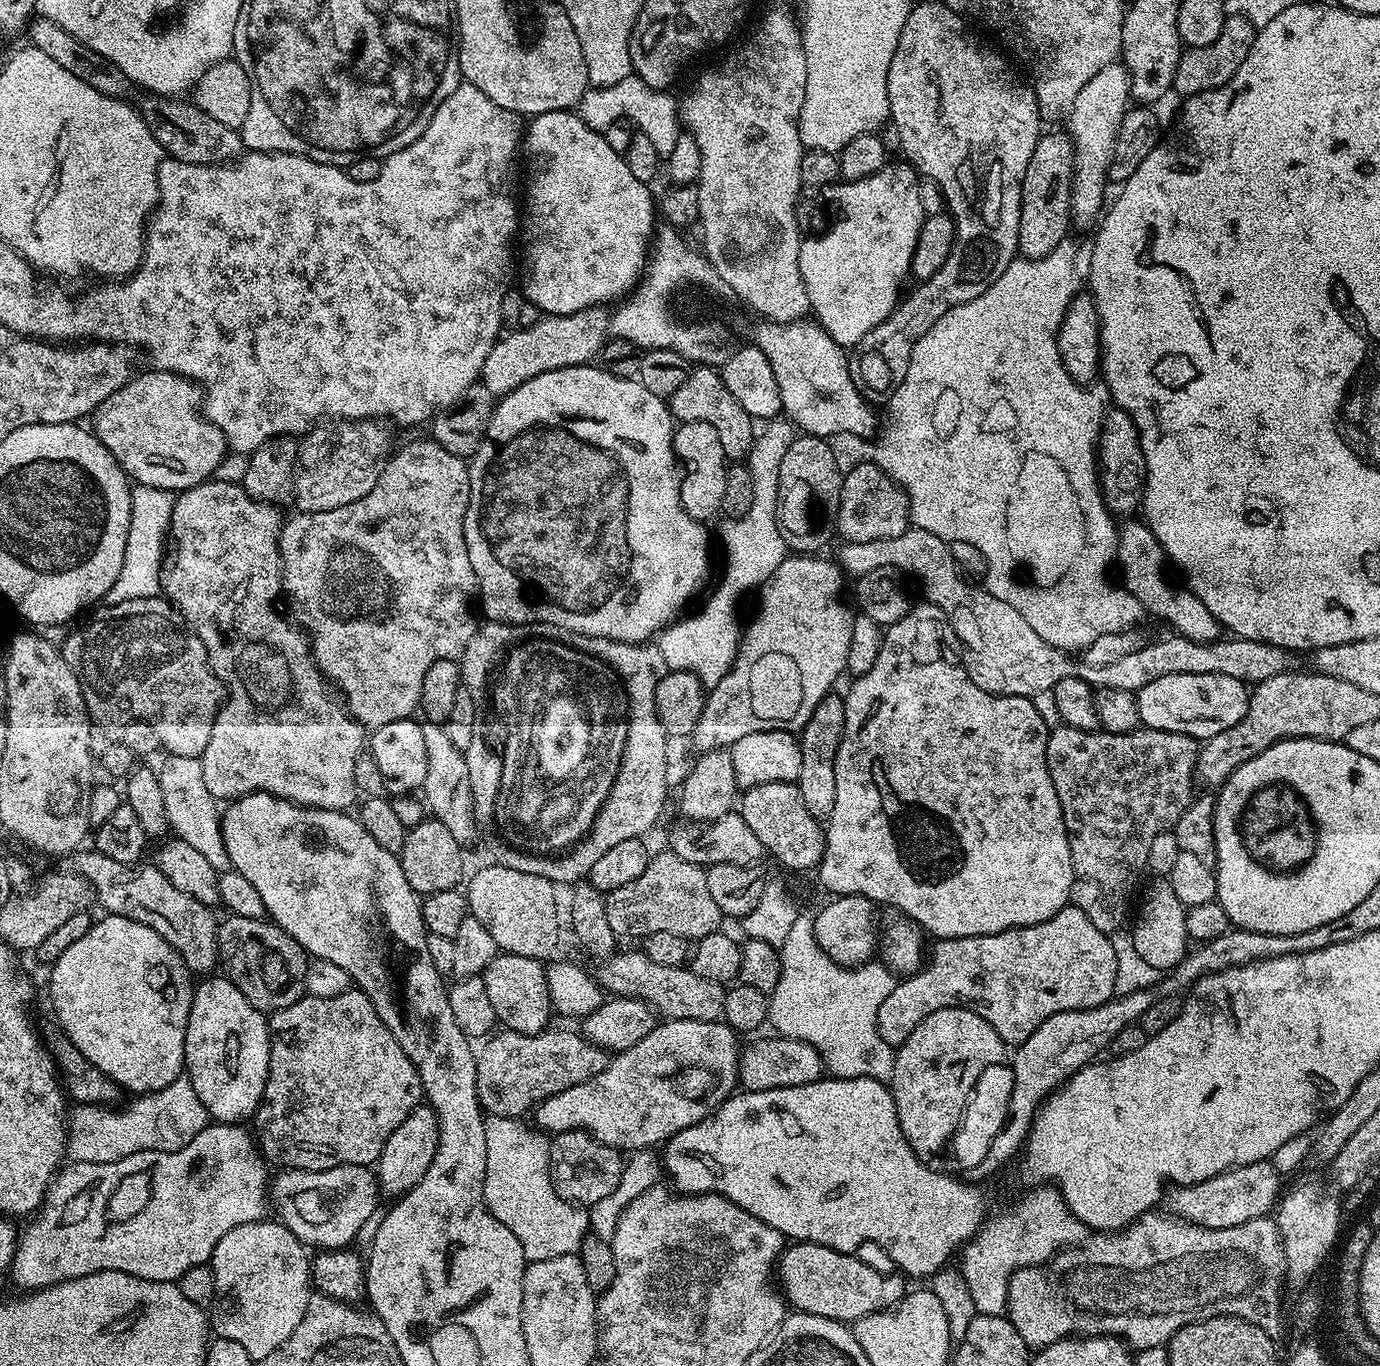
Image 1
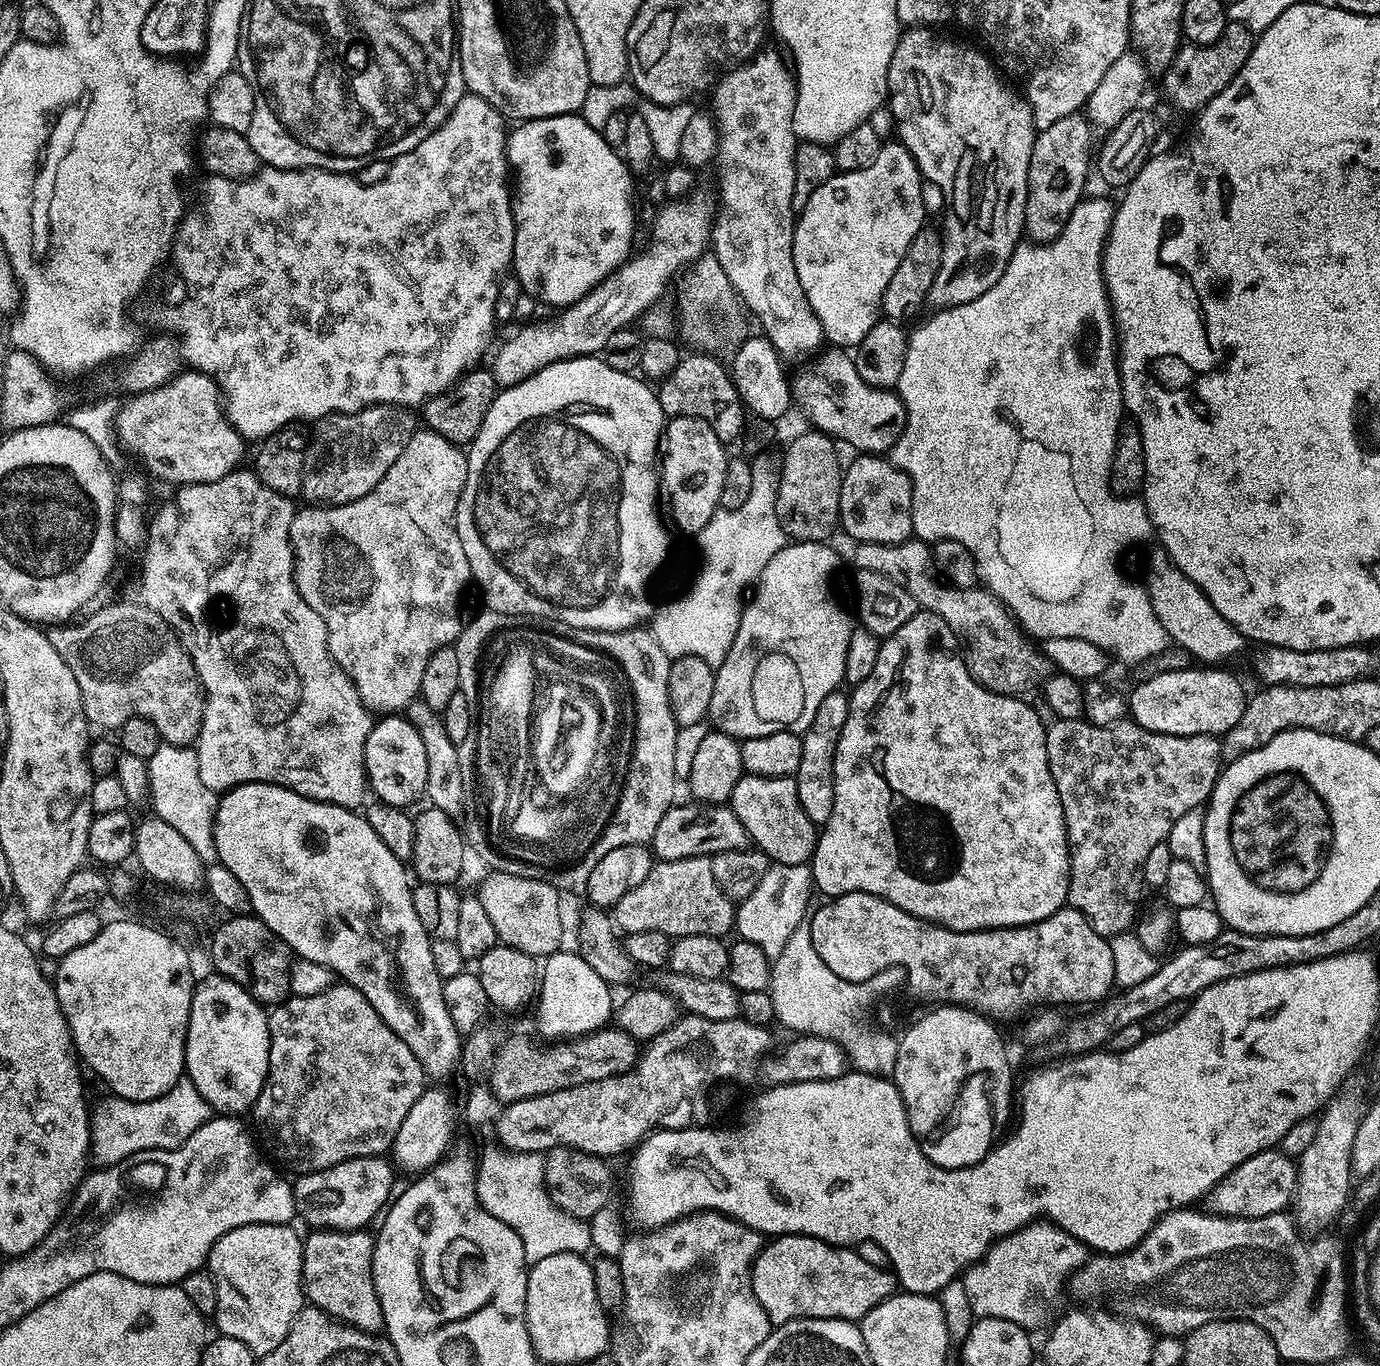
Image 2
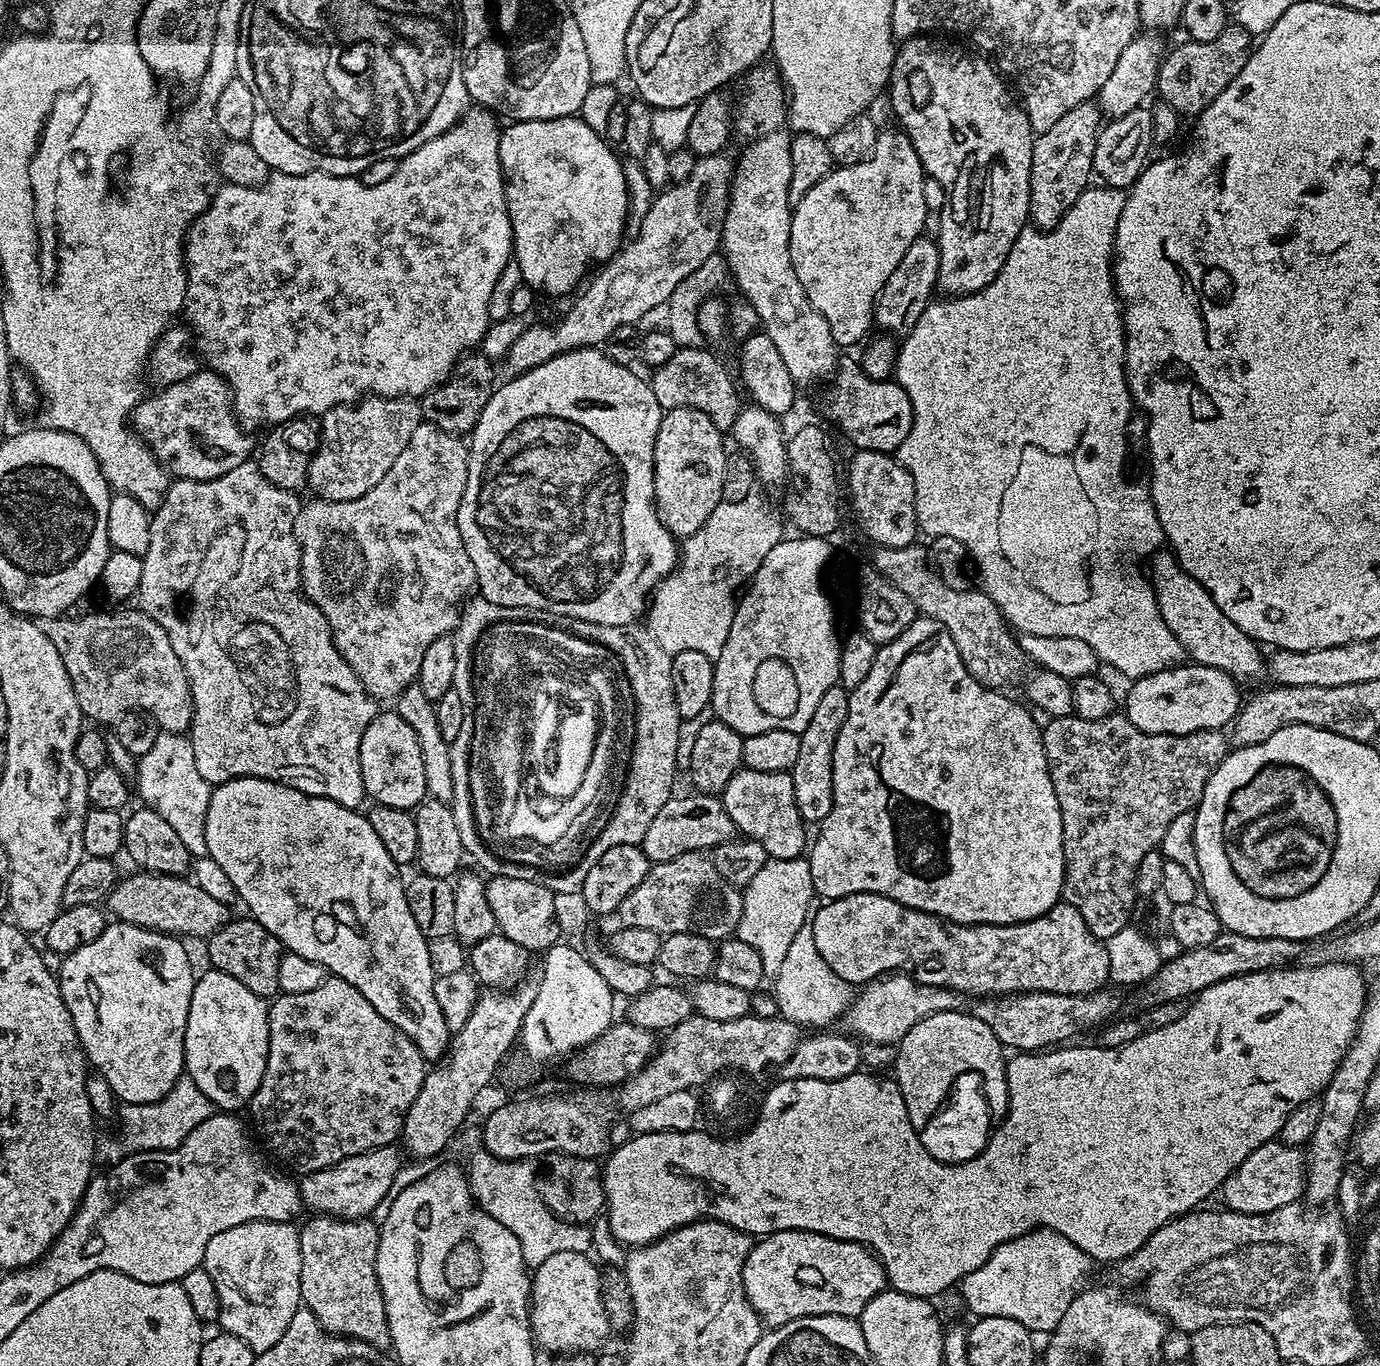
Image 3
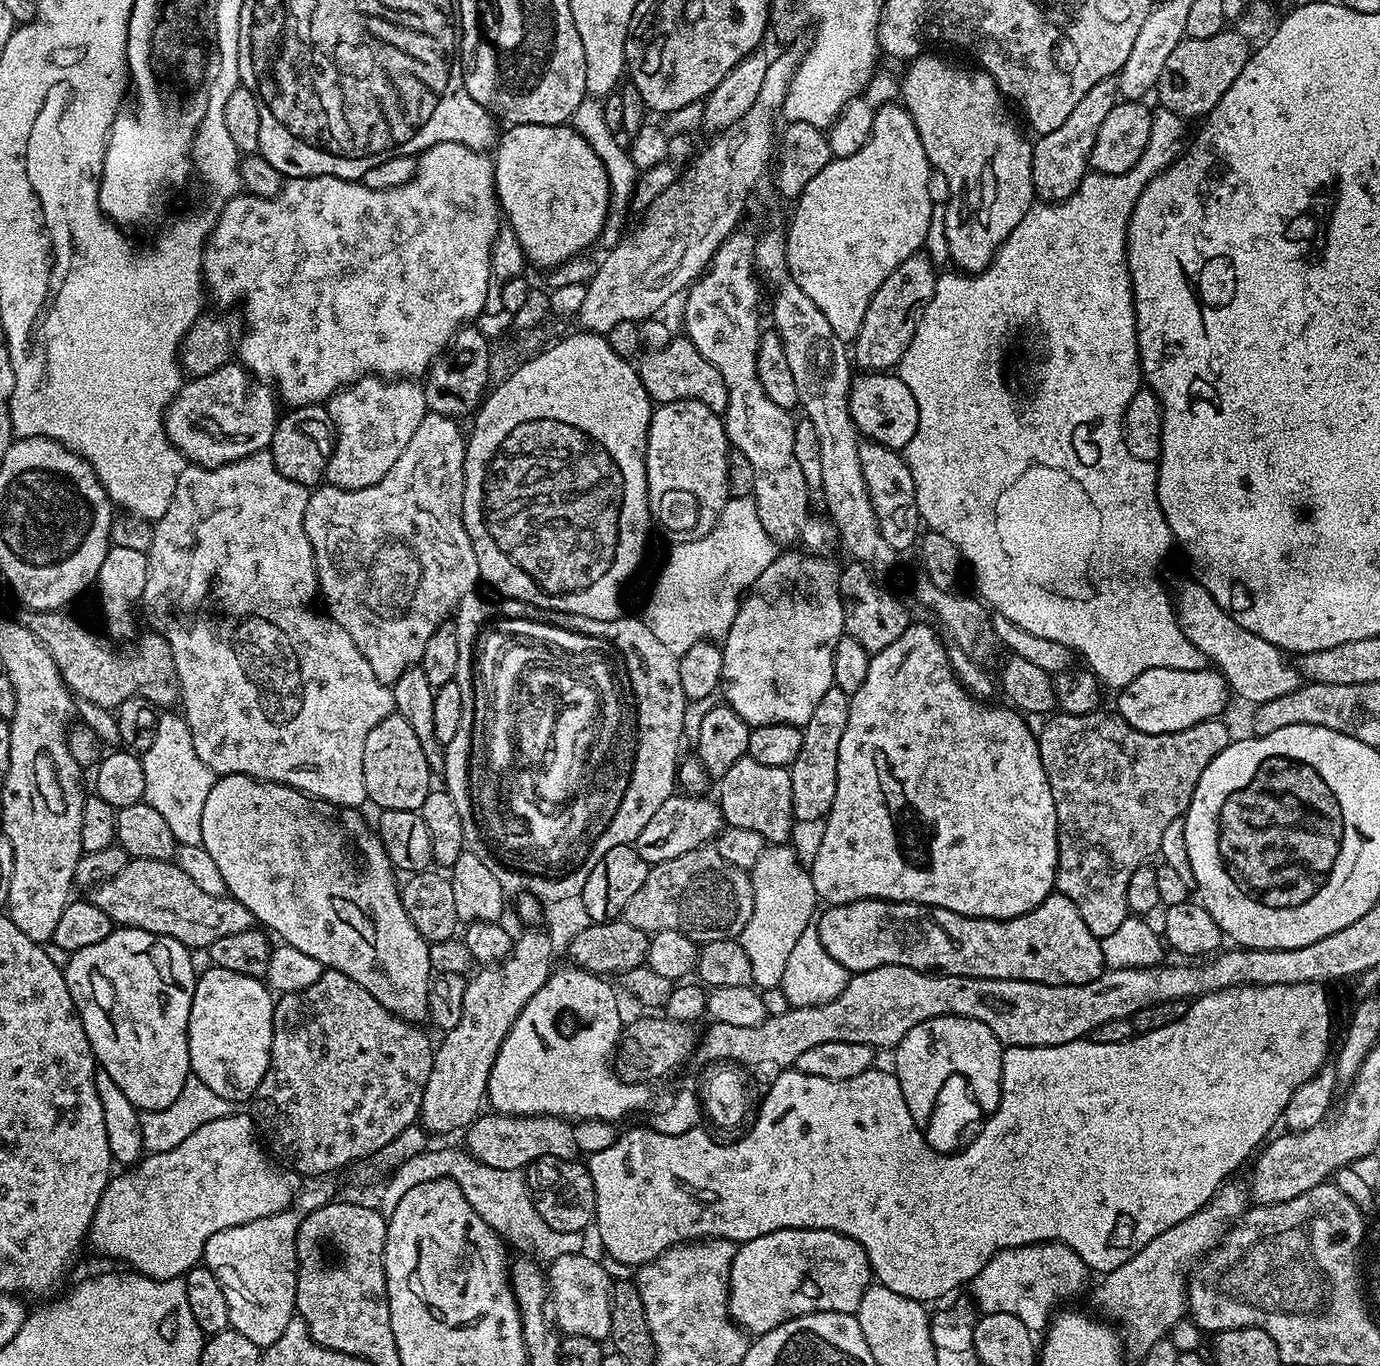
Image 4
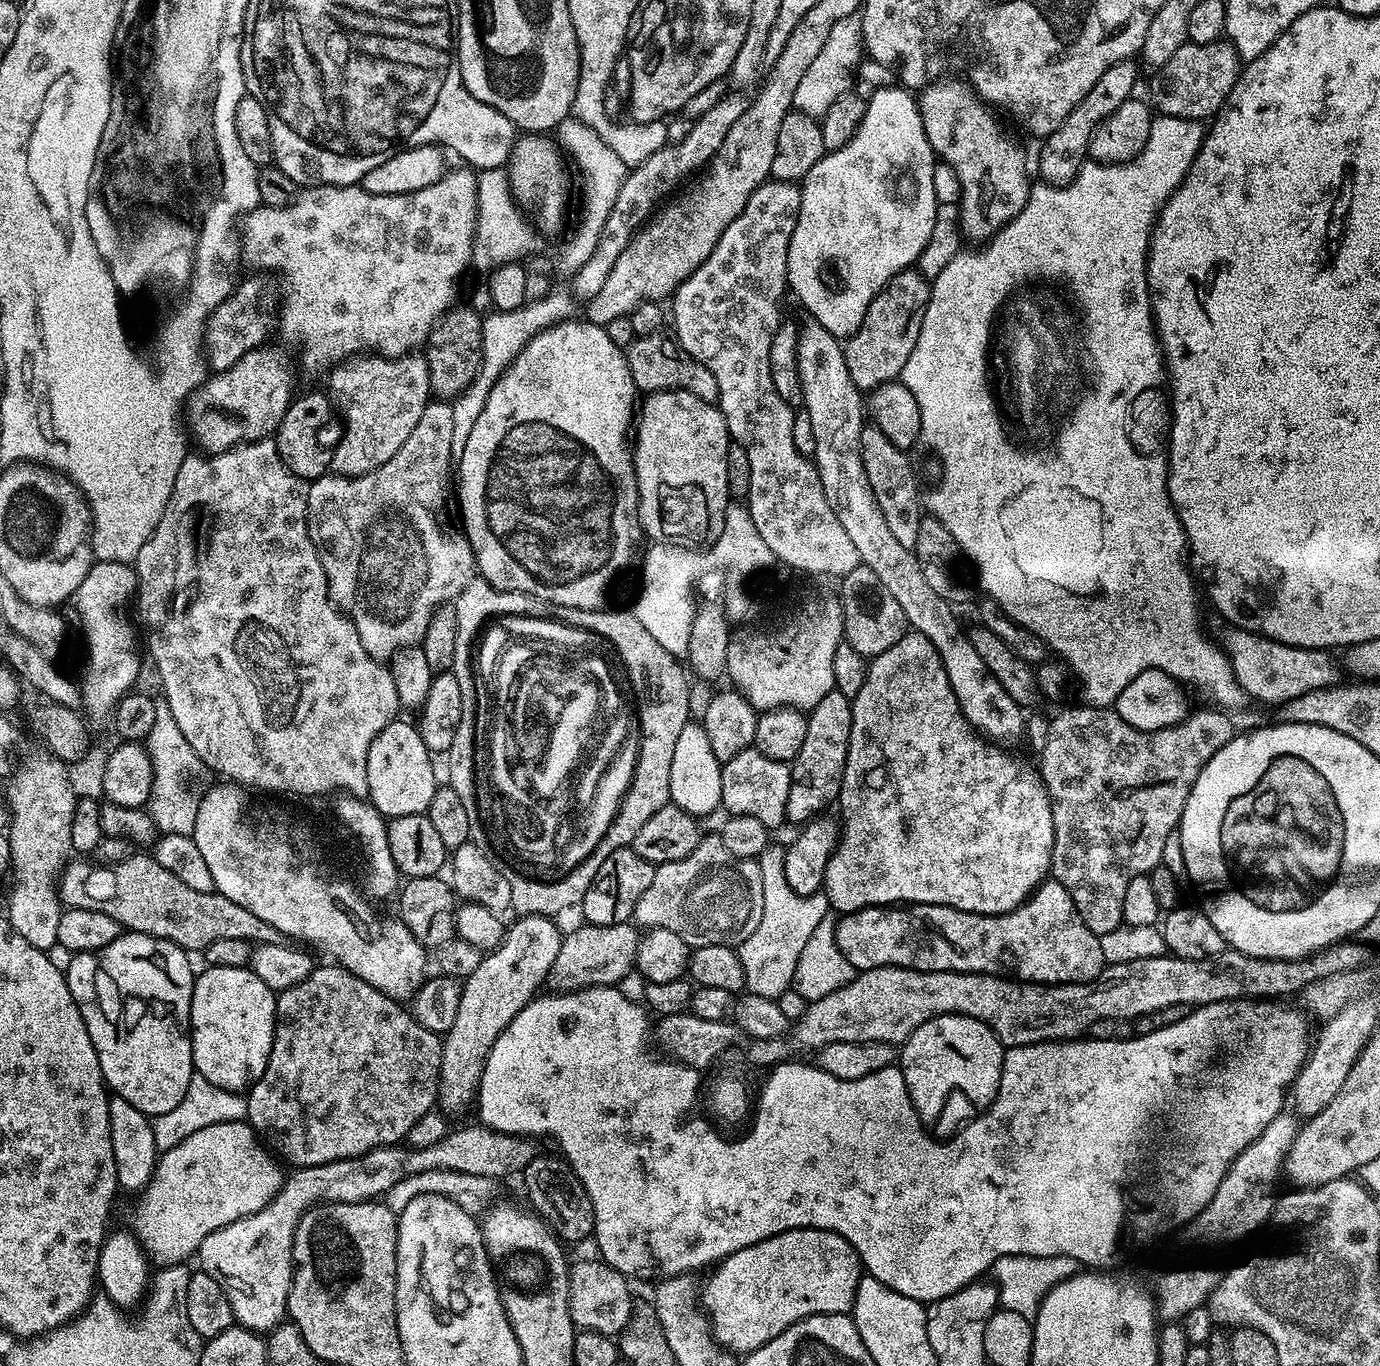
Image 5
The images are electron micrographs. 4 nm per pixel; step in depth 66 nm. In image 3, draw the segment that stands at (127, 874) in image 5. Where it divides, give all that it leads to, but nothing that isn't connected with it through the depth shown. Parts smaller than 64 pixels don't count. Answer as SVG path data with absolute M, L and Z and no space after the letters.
M136 870L133 873L133 876L128 876L125 880L123 877L117 883L106 901L107 911L111 915L113 912L116 915L113 917L117 921L133 924L139 928L150 928L153 932L166 932L169 936L177 938L185 938L184 936L207 938L213 936L223 924L228 923L230 919L229 905L218 902L215 898L210 898L210 894L206 894L206 890L202 890L202 886L198 886L191 879L183 876L167 876L157 872L145 872L143 870Z

